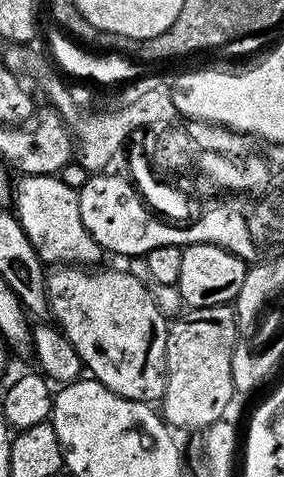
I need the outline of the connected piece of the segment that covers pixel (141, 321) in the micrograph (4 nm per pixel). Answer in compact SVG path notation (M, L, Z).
M55 267L46 274L54 324L73 343L86 372L109 391L130 401L162 402L167 386L168 318L157 307L151 292L130 271L103 268L88 271L83 267Z

